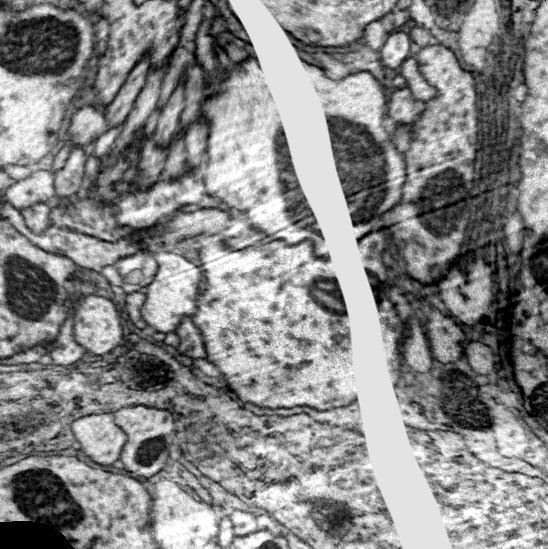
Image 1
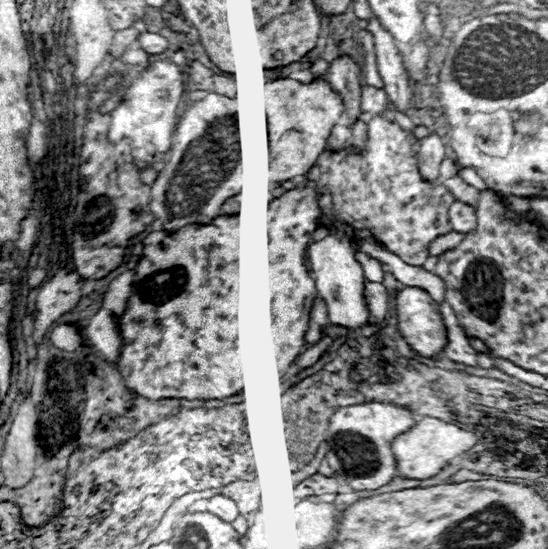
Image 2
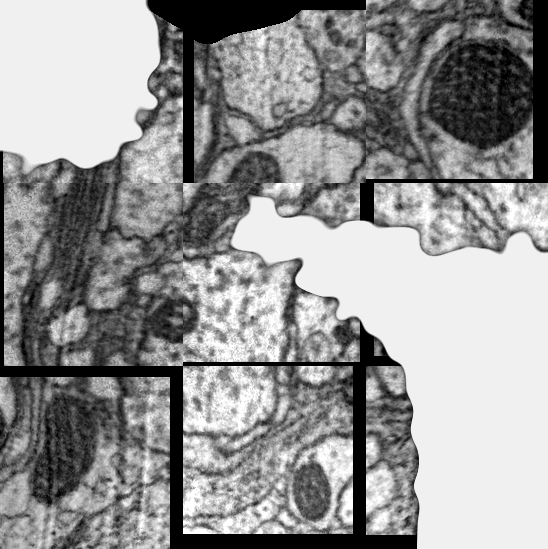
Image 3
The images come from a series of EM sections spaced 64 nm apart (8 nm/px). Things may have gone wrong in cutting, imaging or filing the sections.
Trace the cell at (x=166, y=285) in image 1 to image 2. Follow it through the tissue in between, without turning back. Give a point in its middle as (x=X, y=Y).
(x=339, y=277)

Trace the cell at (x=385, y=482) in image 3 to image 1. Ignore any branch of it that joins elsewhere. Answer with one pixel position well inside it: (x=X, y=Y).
(x=102, y=442)

